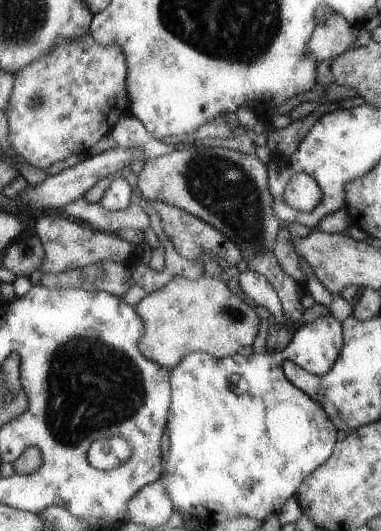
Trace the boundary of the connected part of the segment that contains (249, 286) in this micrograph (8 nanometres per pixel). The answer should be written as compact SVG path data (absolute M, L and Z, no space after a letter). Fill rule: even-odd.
M248 270L245 273L236 274L236 278L240 282L242 291L249 299L253 299L258 306L264 306L274 315L278 324L286 323L280 299L264 275Z

